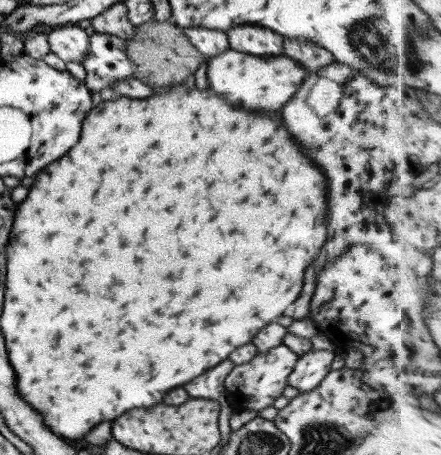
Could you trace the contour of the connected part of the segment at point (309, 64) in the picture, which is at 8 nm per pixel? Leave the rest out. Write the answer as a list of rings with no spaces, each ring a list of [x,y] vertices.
[[[283,39],[282,54],[296,61],[306,73],[314,73],[333,61],[330,51],[302,39]]]

